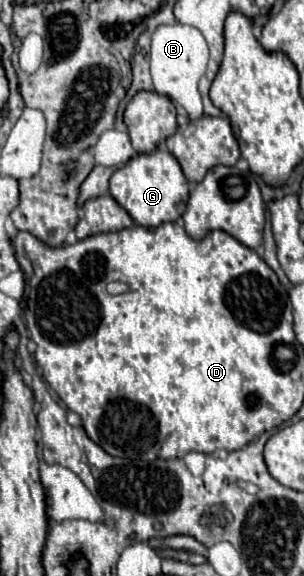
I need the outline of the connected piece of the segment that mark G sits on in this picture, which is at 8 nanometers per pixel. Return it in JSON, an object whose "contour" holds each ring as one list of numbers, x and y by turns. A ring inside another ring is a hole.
{"contour":[[156,150,154,154,136,154,124,168,116,170,110,178,110,194,140,226,160,226,164,222,176,222,188,202,188,180,172,154]]}

